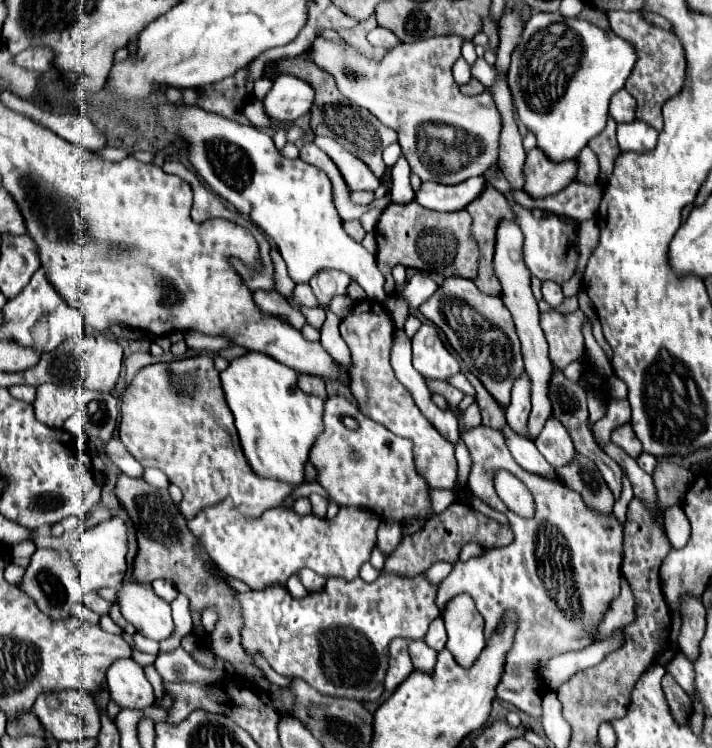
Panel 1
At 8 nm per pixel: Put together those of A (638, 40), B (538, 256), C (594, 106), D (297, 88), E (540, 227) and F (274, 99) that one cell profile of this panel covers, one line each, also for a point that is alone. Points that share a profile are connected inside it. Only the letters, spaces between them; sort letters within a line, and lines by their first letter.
A
B E
C
D F

